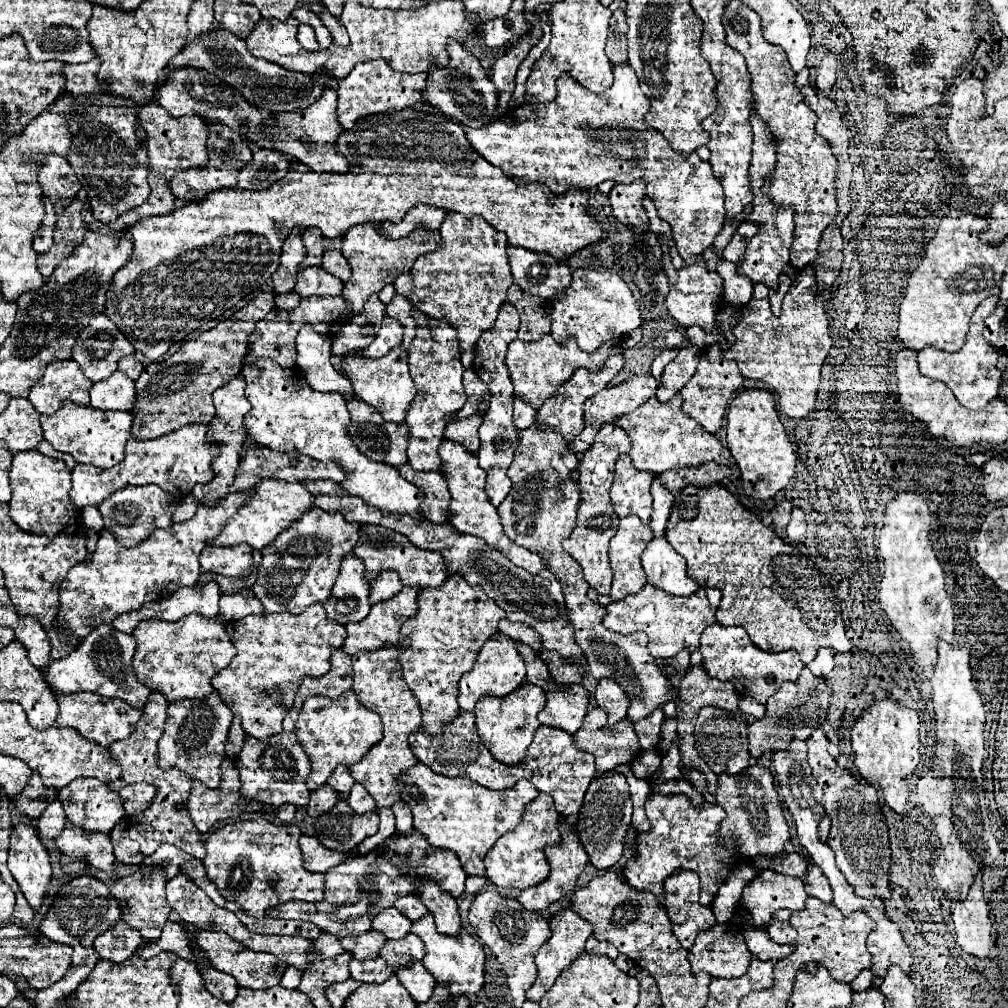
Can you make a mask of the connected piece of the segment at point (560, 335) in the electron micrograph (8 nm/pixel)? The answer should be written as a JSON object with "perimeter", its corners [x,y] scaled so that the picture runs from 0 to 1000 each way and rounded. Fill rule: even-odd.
{"perimeter":[[[574,266],[568,270],[568,280],[561,290],[561,296],[549,302],[549,325],[547,333],[553,341],[561,341],[566,333],[572,337],[578,349],[590,349],[602,337],[620,333],[636,323],[632,300],[616,274],[594,268]]]}

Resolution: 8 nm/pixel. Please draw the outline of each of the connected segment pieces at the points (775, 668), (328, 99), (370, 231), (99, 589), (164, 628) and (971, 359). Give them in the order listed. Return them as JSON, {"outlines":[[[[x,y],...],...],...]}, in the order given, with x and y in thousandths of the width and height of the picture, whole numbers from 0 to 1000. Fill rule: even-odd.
{"outlines":[[[[707,619],[703,621],[697,631],[695,631],[695,641],[693,647],[697,651],[697,659],[695,663],[711,675],[719,675],[725,677],[729,681],[729,685],[735,690],[747,690],[753,696],[761,696],[761,692],[765,688],[769,688],[773,685],[773,681],[781,675],[791,675],[795,665],[799,663],[799,659],[793,655],[793,649],[787,645],[781,647],[757,647],[753,645],[743,629],[737,623],[719,623],[715,619]]],[[[322,87],[318,97],[311,101],[307,107],[291,109],[291,111],[275,111],[271,113],[271,119],[273,119],[273,127],[267,127],[267,129],[247,129],[245,123],[239,123],[239,129],[257,147],[269,147],[285,155],[291,155],[293,159],[307,165],[311,171],[340,173],[350,167],[350,163],[346,163],[344,157],[334,149],[334,137],[338,135],[340,127],[334,121],[334,89],[332,87]]],[[[360,222],[360,224],[348,226],[340,234],[338,250],[344,256],[346,266],[348,266],[348,276],[342,280],[340,294],[342,294],[342,298],[346,298],[346,304],[350,306],[350,310],[356,310],[368,292],[378,290],[378,286],[382,282],[388,282],[388,280],[392,280],[392,276],[396,272],[406,270],[410,260],[416,254],[432,250],[436,246],[436,240],[438,240],[436,230],[430,230],[422,224],[414,224],[410,230],[406,230],[402,236],[396,236],[396,238],[388,238],[388,236],[380,234],[376,230],[374,222]]],[[[249,486],[227,490],[217,502],[207,504],[197,500],[193,514],[184,520],[172,520],[170,524],[156,526],[144,538],[134,544],[124,544],[116,540],[108,526],[102,526],[96,538],[96,546],[90,556],[76,560],[68,565],[68,571],[61,579],[61,619],[76,631],[86,631],[96,619],[110,619],[114,611],[140,603],[142,597],[158,595],[170,591],[180,581],[193,581],[199,562],[197,550],[203,544],[203,536],[219,528],[219,520],[235,508],[243,496],[247,496]]],[[[197,609],[182,611],[176,617],[164,617],[158,613],[140,615],[132,625],[136,645],[132,651],[132,663],[142,679],[160,687],[168,696],[182,692],[207,692],[211,687],[209,673],[227,661],[233,651],[231,637],[223,627],[223,619],[215,613],[203,613]]],[[[981,294],[969,306],[967,313],[963,315],[963,325],[961,325],[961,331],[959,331],[959,339],[951,349],[941,351],[941,349],[934,349],[930,345],[916,345],[910,351],[912,369],[916,373],[924,375],[924,377],[932,377],[932,379],[939,381],[943,385],[943,389],[947,391],[947,395],[951,397],[951,401],[955,401],[961,407],[971,407],[977,401],[981,401],[981,397],[985,397],[985,393],[989,393],[989,385],[993,381],[993,369],[989,367],[987,347],[975,335],[975,317],[987,310],[989,300],[991,300],[989,294]],[[981,302],[985,302],[985,306]]]]}

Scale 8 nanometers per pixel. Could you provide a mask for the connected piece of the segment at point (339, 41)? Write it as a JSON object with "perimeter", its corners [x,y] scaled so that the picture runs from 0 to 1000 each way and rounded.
{"perimeter":[[[321,8],[320,11],[315,15],[316,18],[325,28],[329,35],[330,43],[335,46],[344,46],[346,44],[346,37],[342,28],[337,24],[335,20],[332,20],[326,10]]]}

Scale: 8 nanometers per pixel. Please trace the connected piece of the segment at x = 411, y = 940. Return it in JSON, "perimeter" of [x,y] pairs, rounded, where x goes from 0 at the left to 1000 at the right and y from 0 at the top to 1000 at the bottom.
{"perimeter":[[[404,927],[398,933],[384,933],[376,944],[376,948],[386,958],[390,958],[390,962],[396,962],[398,958],[404,958],[412,952],[418,952],[420,946],[422,946],[422,940],[420,940],[418,933],[410,927]]]}

